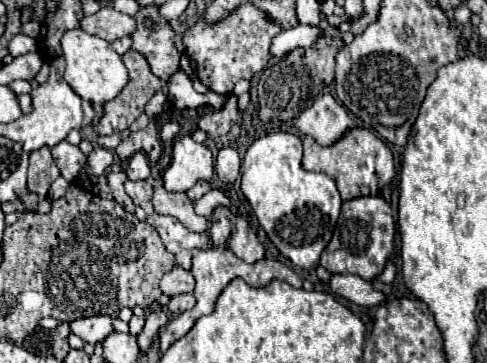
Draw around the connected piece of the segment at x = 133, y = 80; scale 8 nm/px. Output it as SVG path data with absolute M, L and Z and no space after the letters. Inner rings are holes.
M129 50L123 54L123 62L129 70L129 82L119 96L103 106L103 116L95 122L97 134L127 130L139 118L153 94L163 88L163 82L151 72L149 62L139 52Z

